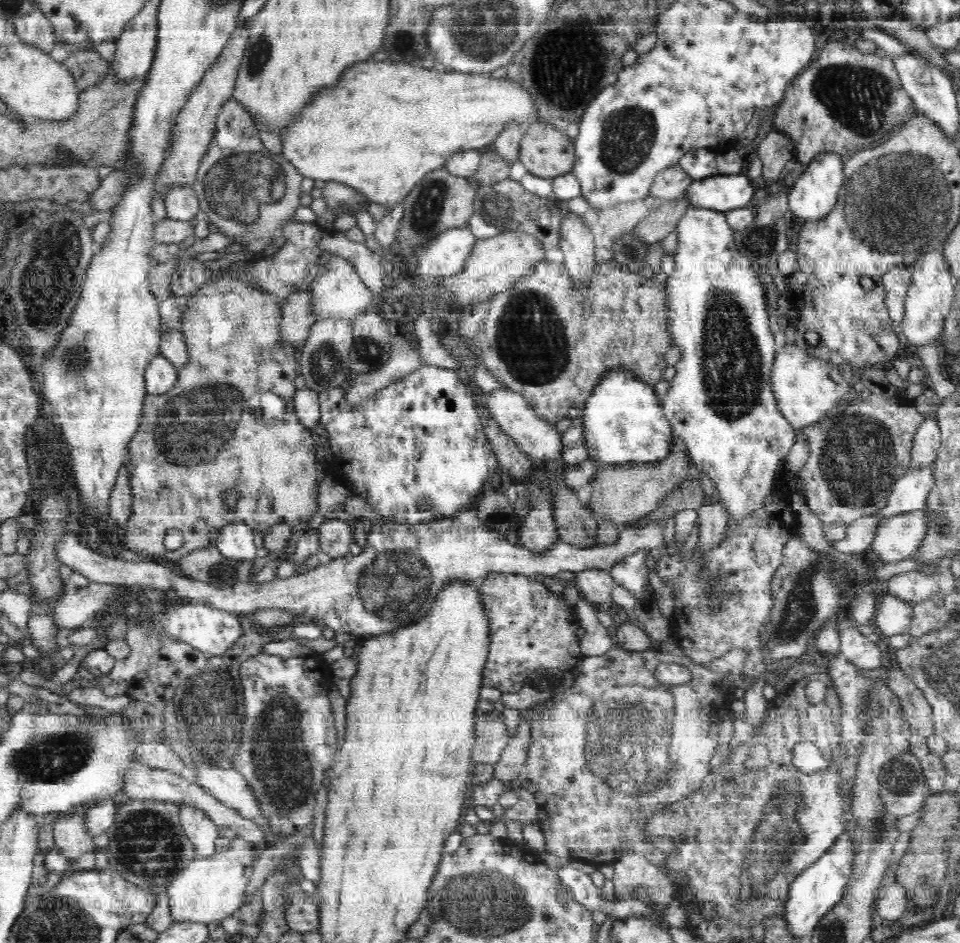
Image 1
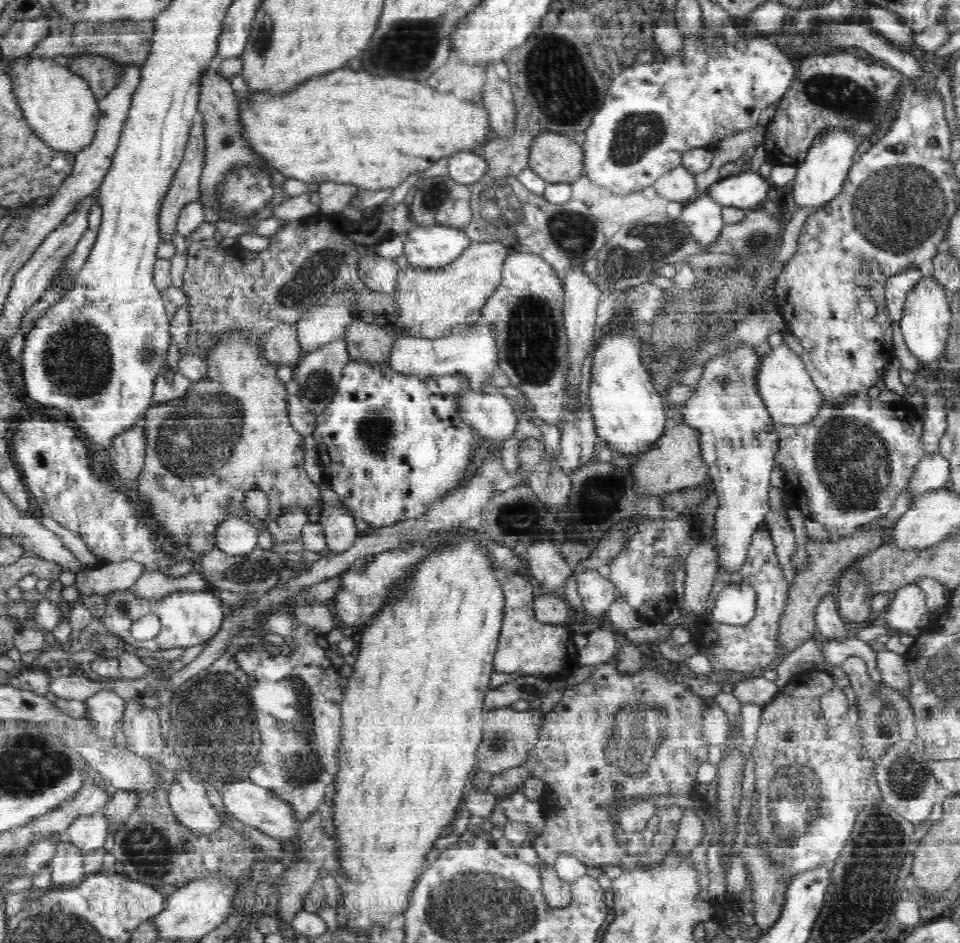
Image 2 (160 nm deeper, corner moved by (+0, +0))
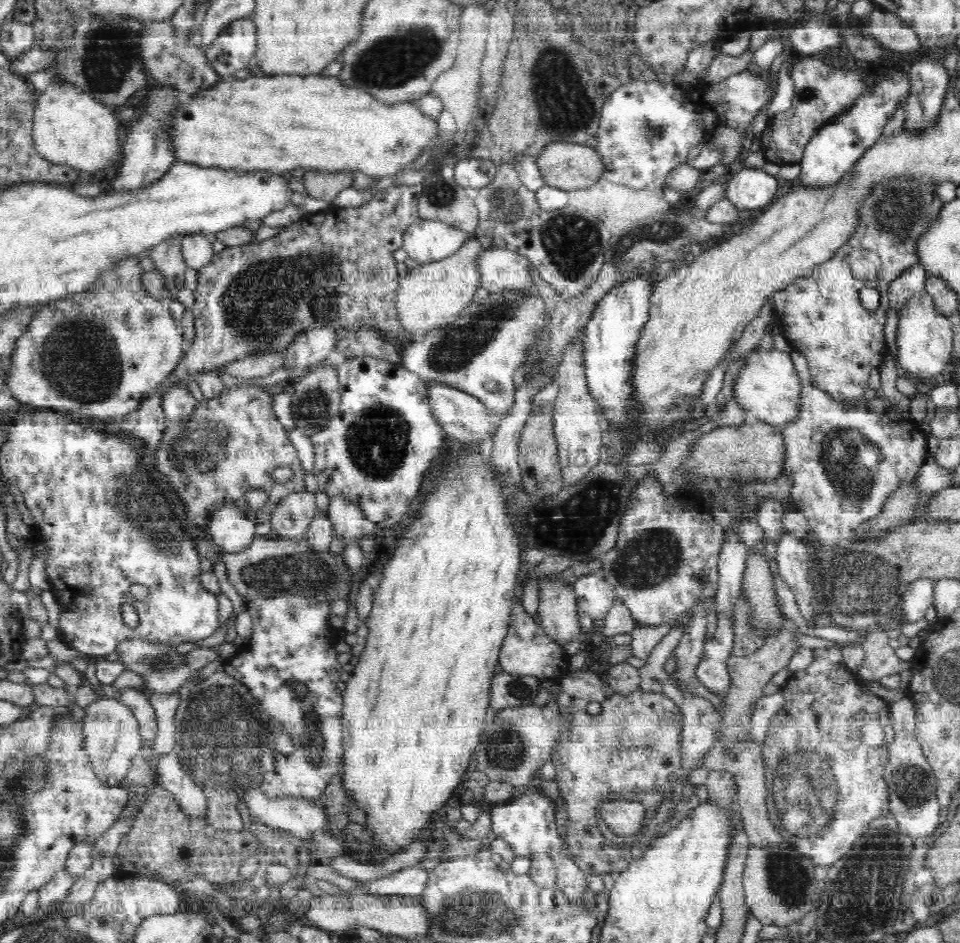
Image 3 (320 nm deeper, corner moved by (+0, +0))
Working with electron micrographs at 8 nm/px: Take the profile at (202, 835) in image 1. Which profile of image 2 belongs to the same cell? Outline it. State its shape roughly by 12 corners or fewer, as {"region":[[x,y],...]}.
{"region":[[184,770],[166,790],[178,821],[209,837],[221,820],[207,791]]}

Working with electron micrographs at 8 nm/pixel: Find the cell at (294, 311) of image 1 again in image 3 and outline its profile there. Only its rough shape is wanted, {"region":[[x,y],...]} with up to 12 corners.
{"region":[[269,351],[220,367],[238,379],[262,378],[284,364],[285,353]]}

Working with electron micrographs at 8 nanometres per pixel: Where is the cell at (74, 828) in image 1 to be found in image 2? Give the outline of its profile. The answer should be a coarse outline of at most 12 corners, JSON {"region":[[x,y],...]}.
{"region":[[62,832],[50,862],[51,888],[86,875],[80,849]]}

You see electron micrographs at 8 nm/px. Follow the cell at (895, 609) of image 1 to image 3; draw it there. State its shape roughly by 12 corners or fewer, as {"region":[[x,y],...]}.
{"region":[[932,579],[902,594],[897,622],[916,622],[934,604]]}

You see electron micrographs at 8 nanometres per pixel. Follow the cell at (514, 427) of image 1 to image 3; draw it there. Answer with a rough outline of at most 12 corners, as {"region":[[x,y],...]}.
{"region":[[430,382],[432,411],[458,443],[489,443],[498,425],[481,400]]}

